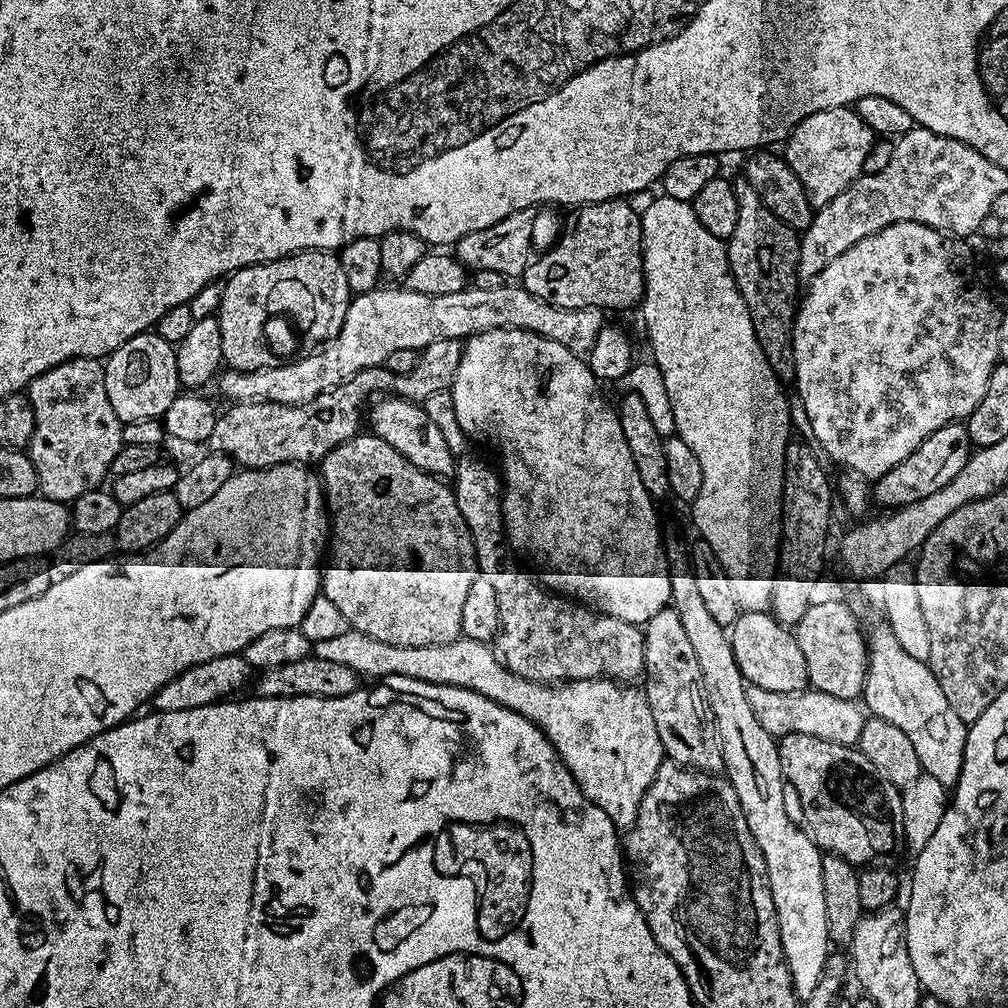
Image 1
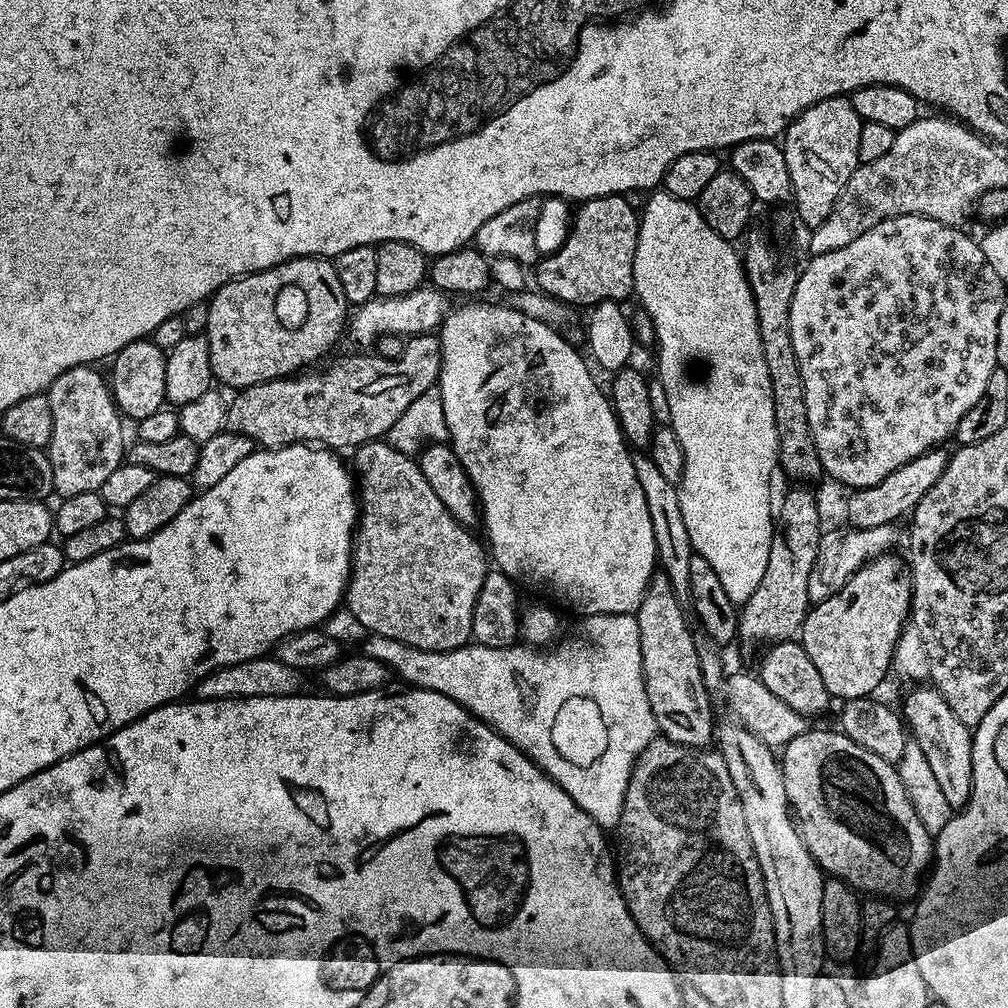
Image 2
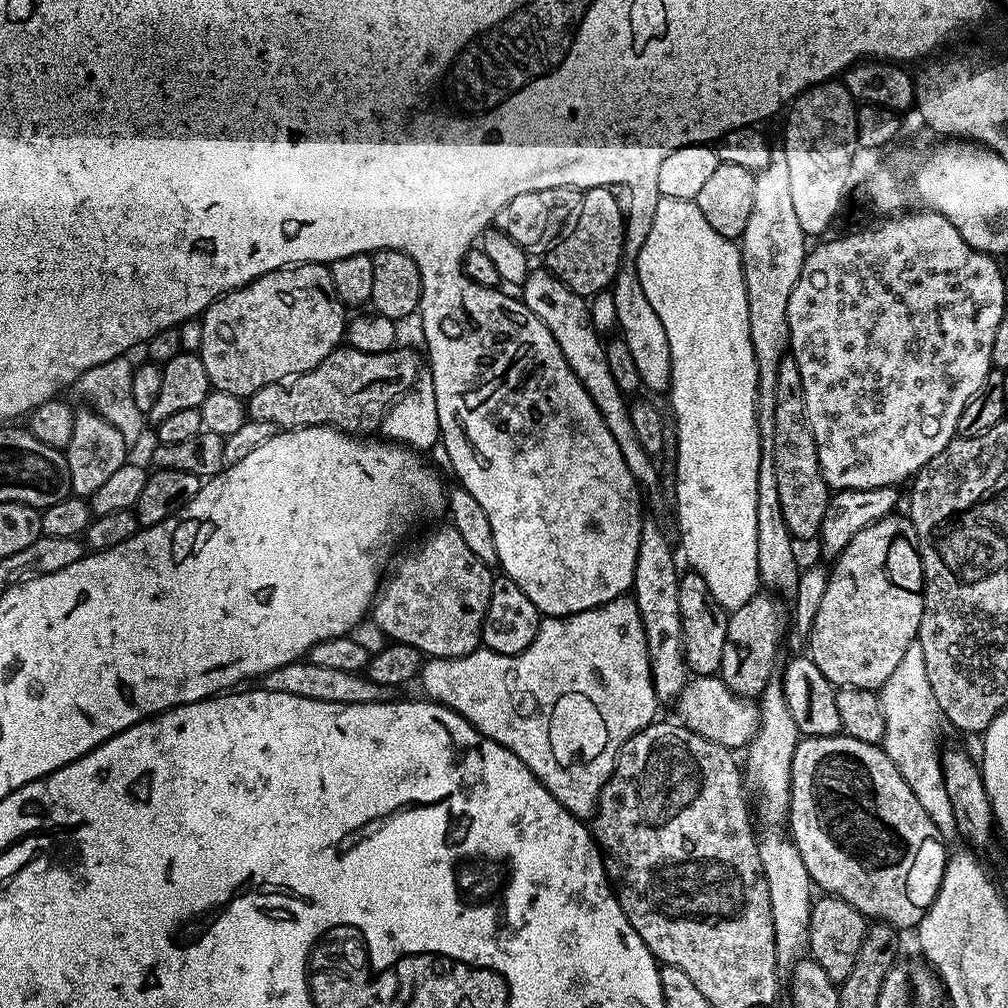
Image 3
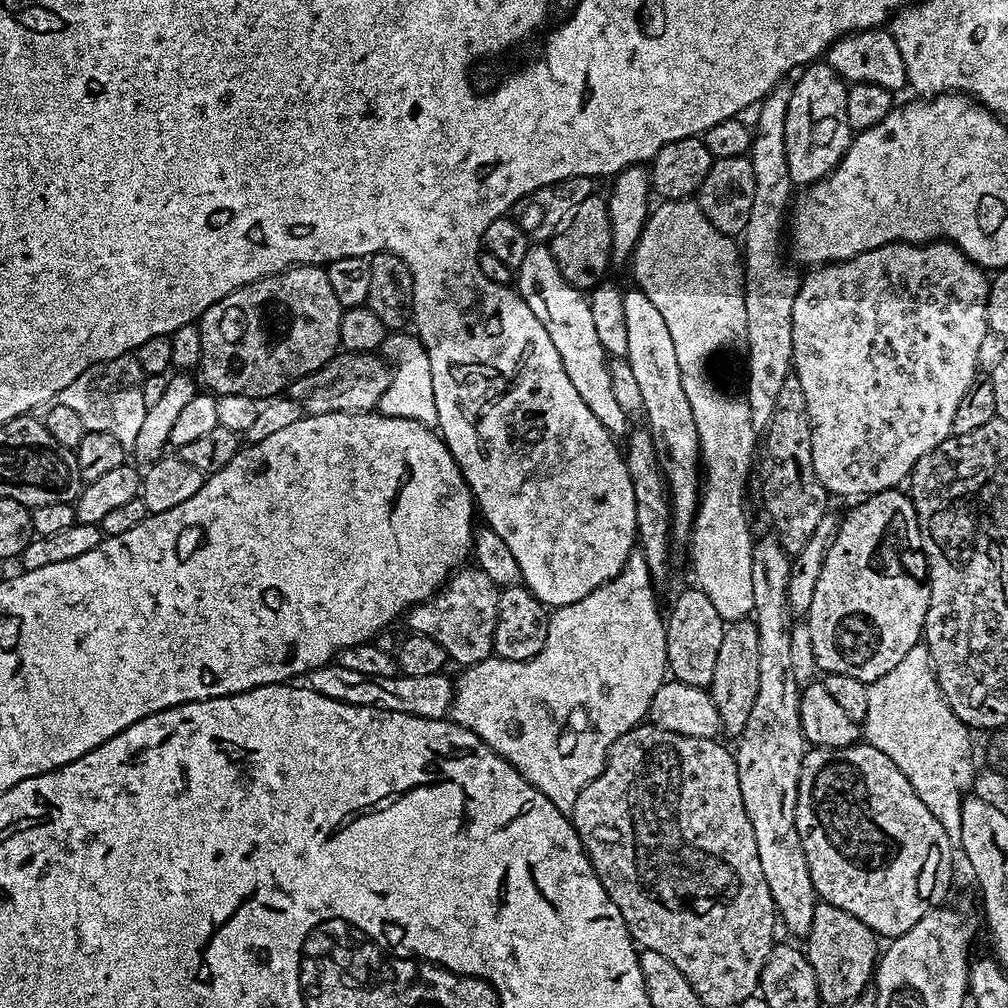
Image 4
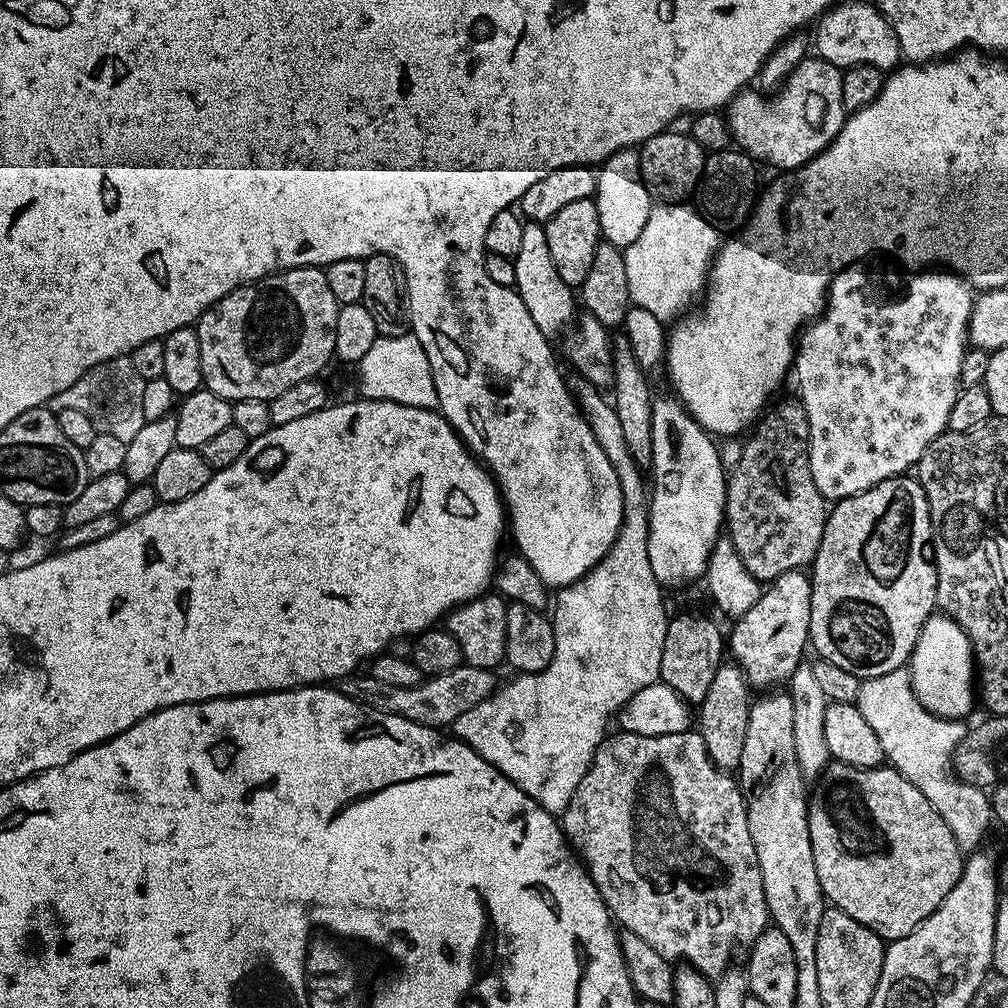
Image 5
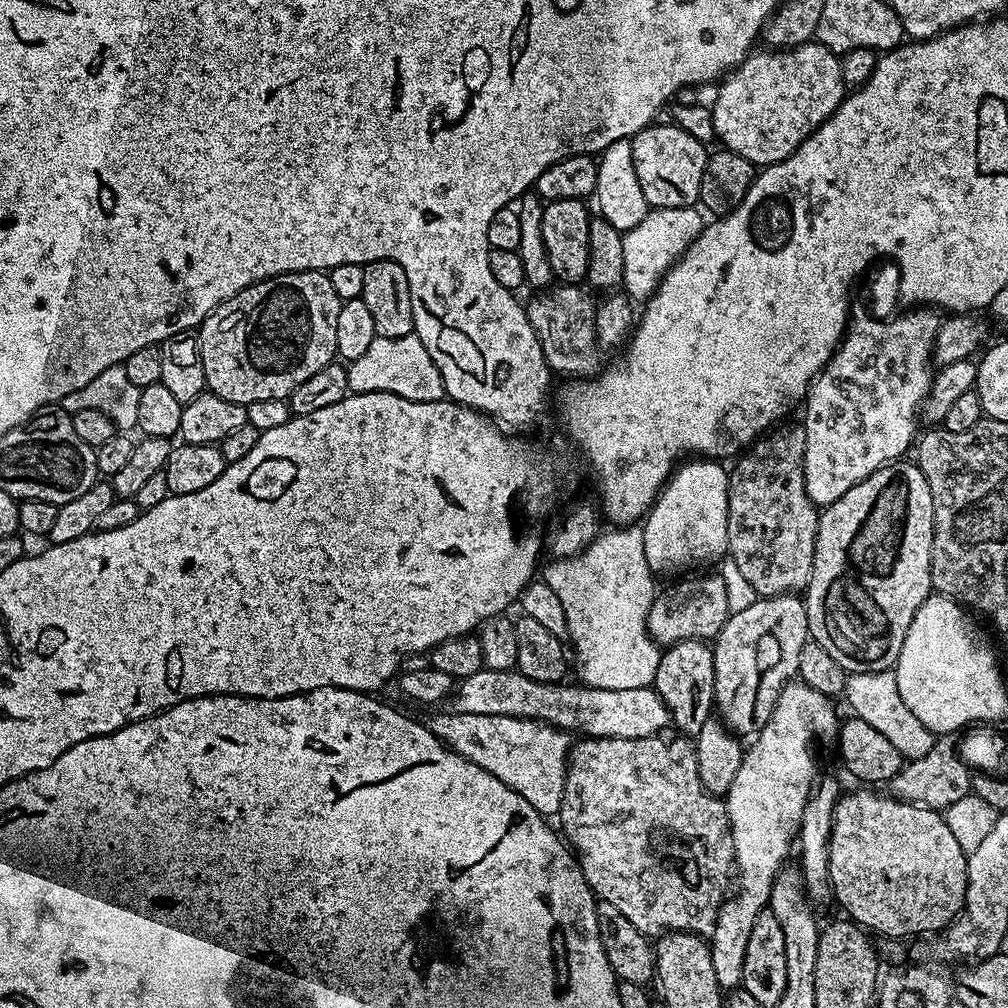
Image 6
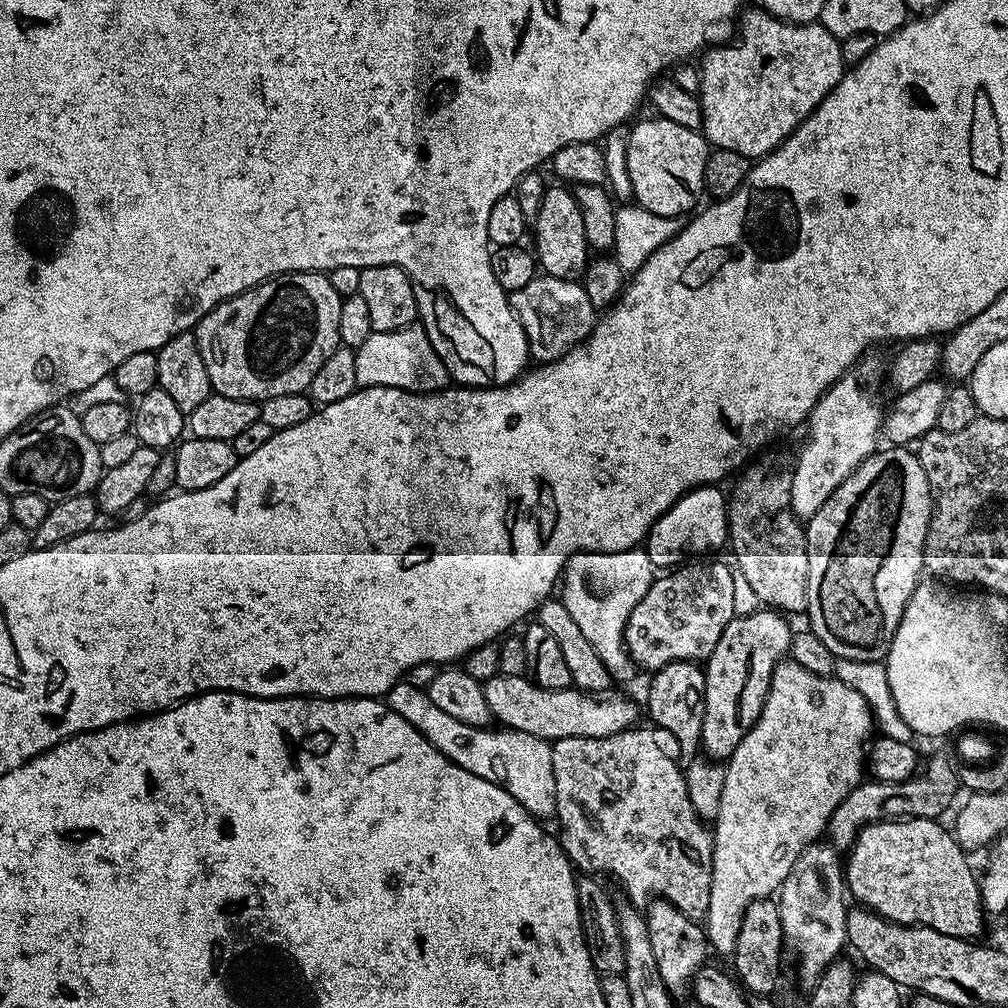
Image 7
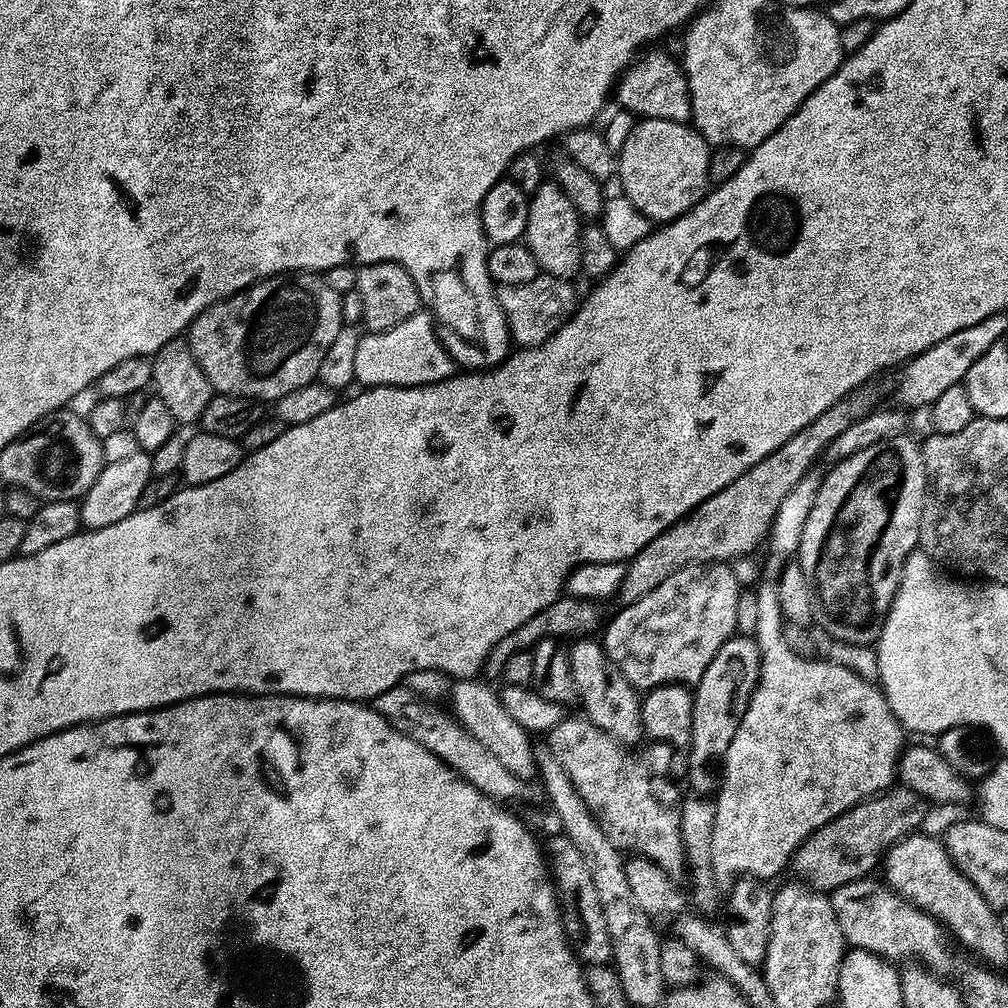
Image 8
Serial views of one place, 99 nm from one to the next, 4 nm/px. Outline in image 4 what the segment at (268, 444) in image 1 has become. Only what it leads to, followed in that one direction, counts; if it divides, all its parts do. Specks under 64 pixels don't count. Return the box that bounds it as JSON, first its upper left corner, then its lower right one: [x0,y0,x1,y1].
[286,350,391,416]

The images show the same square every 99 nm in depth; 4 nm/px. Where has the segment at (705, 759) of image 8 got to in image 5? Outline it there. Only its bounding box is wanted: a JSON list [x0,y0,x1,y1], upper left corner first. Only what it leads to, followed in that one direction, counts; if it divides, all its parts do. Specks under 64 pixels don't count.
[726,571,812,688]

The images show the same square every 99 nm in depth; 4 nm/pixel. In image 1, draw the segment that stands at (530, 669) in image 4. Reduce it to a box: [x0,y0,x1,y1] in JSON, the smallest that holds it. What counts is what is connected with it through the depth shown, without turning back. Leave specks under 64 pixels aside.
[314,631,666,830]

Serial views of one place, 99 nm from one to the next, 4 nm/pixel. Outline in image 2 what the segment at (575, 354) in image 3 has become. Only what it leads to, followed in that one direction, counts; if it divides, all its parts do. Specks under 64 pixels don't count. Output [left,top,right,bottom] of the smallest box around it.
[633,454,693,596]

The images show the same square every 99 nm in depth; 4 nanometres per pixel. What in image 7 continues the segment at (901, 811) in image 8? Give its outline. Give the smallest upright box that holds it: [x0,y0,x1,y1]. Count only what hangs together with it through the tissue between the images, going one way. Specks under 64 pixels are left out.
[826,754,960,852]

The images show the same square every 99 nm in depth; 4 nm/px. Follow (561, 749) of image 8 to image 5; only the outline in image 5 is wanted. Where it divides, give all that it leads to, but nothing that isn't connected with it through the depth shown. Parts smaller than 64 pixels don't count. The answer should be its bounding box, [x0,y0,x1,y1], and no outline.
[562,730,770,978]

